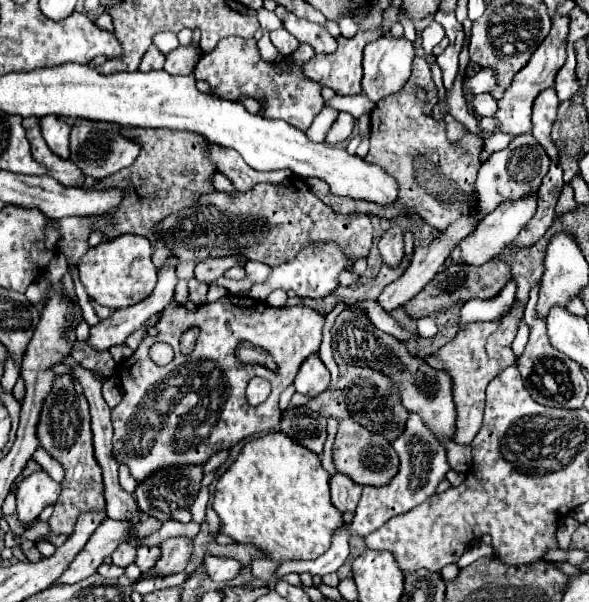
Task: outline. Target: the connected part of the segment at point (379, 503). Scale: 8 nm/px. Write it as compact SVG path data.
M413 412L409 414L407 418L407 424L403 428L403 434L397 436L391 446L395 448L397 456L399 456L399 472L395 474L395 478L391 480L391 484L385 484L385 486L363 486L363 496L361 496L361 502L355 510L355 516L353 520L343 526L339 526L335 532L333 532L333 540L331 540L331 548L315 558L315 560L309 560L309 562L283 562L277 570L277 576L283 576L287 572L311 572L311 574L319 574L319 576L325 576L329 572L335 572L349 556L349 538L359 534L359 536L365 536L369 532L373 532L375 528L379 528L385 520L389 520L391 516L397 516L397 514L403 514L403 512L409 512L411 508L415 508L417 504L423 504L425 500L429 500L439 482L445 480L447 472L451 470L449 462L447 462L447 448L445 448L445 442L439 440L435 434L431 434L431 428L427 428L427 424L423 424L423 420L419 420L419 416L415 416Z

